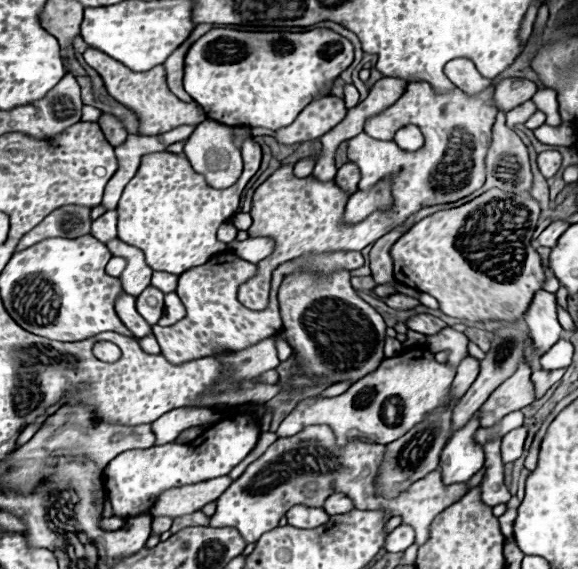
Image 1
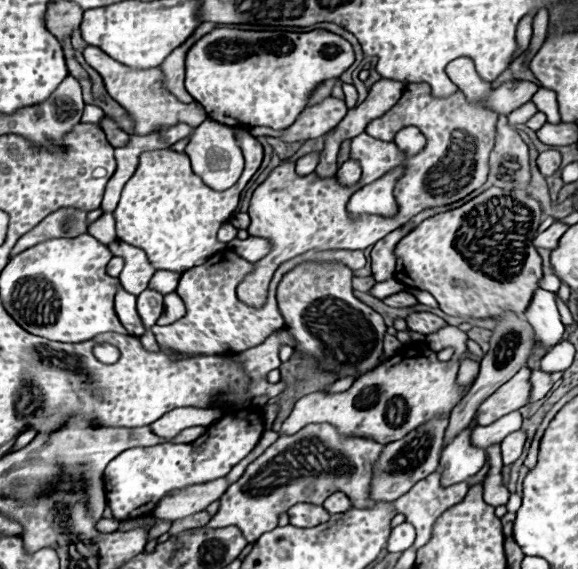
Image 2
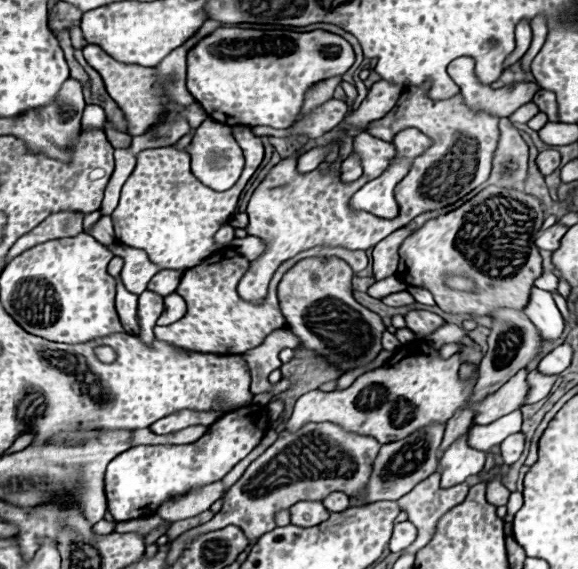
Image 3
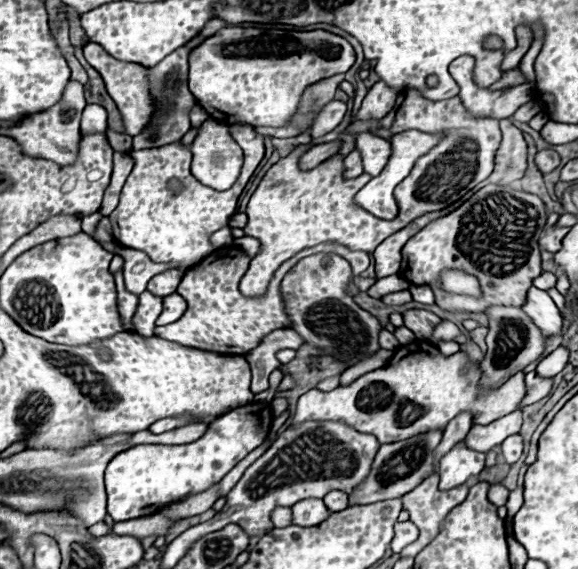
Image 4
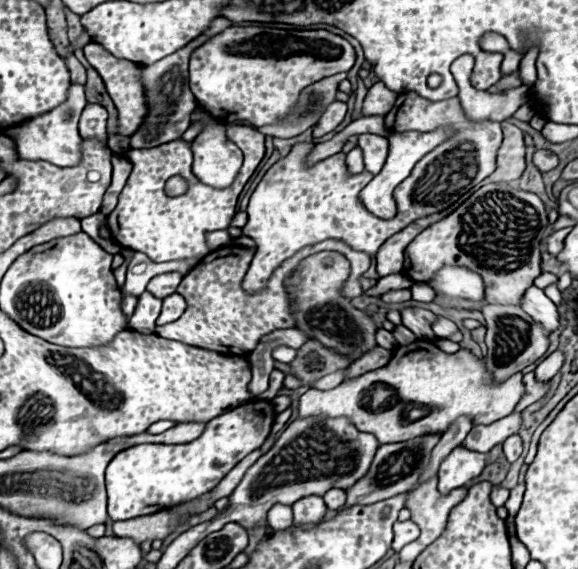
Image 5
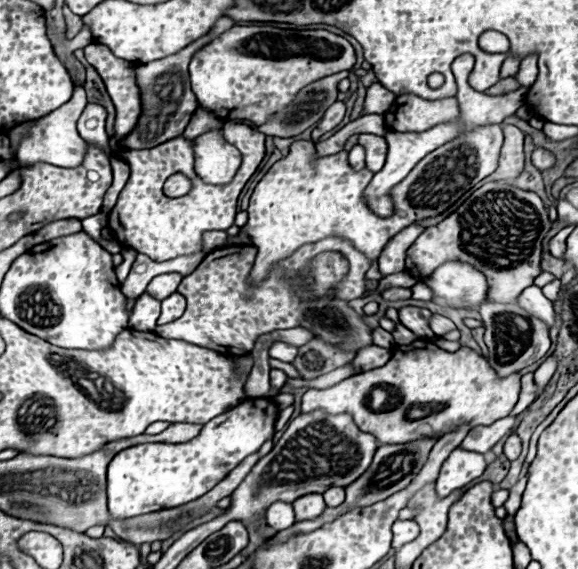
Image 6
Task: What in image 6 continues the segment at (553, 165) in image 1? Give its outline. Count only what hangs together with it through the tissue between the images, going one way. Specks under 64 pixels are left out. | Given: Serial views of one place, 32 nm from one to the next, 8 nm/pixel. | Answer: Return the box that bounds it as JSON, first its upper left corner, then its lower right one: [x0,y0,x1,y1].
[532,148,556,170]

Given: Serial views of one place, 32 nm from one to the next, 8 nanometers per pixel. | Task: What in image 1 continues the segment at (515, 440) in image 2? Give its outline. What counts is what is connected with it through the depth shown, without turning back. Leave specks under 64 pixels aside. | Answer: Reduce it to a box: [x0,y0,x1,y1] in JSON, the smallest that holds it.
[502,426,528,462]

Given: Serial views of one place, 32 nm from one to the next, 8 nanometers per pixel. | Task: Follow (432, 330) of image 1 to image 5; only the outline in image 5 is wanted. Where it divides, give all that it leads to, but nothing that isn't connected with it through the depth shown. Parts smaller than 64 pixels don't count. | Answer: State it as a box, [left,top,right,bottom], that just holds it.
[402,308,436,340]

